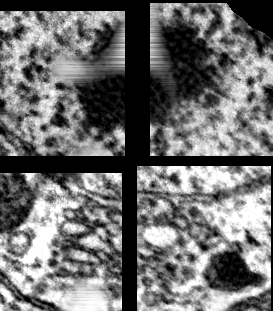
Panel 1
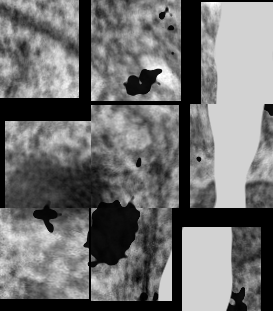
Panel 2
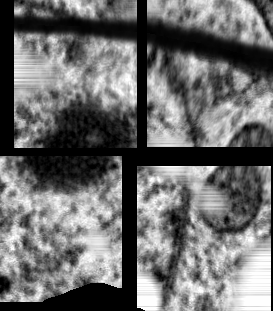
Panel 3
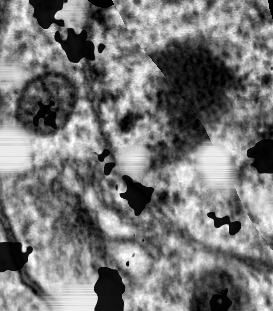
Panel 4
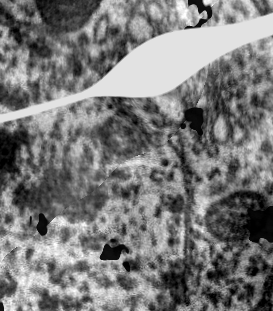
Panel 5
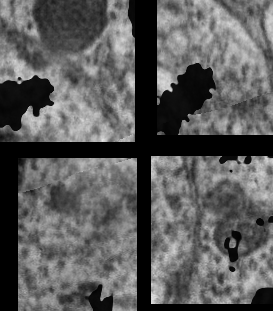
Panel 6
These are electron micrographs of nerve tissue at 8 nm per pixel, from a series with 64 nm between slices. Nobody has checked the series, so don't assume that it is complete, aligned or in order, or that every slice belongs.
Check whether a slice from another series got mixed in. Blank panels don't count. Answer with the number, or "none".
none

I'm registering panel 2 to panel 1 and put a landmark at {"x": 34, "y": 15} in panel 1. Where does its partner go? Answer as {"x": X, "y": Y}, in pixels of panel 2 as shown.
{"x": 69, "y": 290}

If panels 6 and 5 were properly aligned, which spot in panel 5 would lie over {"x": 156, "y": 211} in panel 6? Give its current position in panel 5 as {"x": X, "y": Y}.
{"x": 143, "y": 195}

